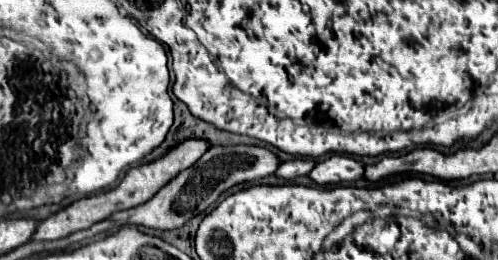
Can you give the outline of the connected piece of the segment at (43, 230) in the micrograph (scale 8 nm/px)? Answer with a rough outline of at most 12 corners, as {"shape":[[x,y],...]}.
{"shape":[[187,140],[131,168],[115,190],[75,200],[31,240],[59,240],[147,202],[209,144]]}

